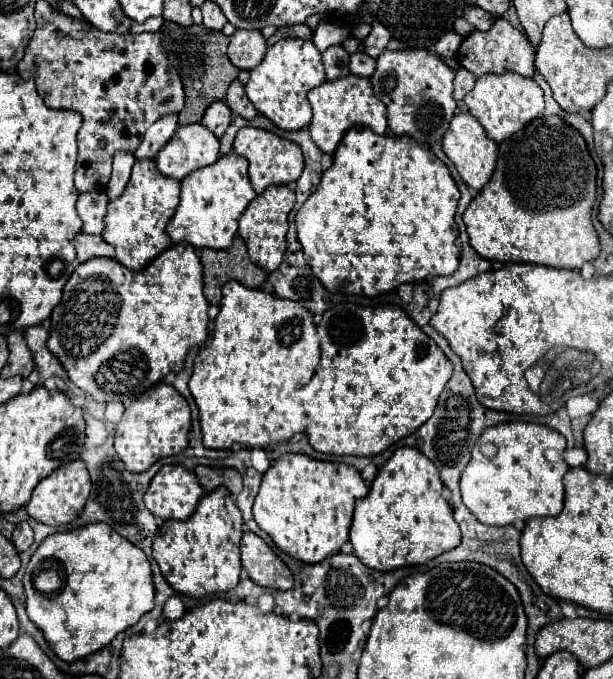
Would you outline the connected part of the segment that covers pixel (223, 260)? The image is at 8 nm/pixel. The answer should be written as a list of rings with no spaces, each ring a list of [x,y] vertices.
[[[234,237],[228,249],[200,249],[200,259],[204,265],[204,295],[210,305],[220,305],[220,287],[232,279],[248,287],[260,287],[268,277],[262,267],[250,261],[240,237]]]

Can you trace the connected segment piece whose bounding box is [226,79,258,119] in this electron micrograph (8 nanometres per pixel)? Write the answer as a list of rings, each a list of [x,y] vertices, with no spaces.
[[[238,79],[228,87],[226,103],[228,103],[228,107],[230,107],[236,115],[240,115],[240,117],[244,117],[244,119],[254,119],[256,113],[258,113],[256,107],[248,101],[248,97],[246,97],[246,93],[244,93],[244,85],[242,85]]]

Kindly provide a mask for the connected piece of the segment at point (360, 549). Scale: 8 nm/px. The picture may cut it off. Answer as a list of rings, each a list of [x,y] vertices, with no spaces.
[[[400,447],[394,455],[380,467],[376,479],[372,481],[368,497],[360,499],[354,509],[354,521],[350,527],[350,543],[354,553],[364,565],[378,571],[394,571],[406,565],[422,565],[436,555],[460,545],[460,527],[452,517],[452,507],[442,497],[444,483],[438,469],[414,447]]]

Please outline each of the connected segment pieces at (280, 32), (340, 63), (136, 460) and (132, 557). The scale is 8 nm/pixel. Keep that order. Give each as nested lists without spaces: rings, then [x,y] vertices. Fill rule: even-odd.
[[[296,23],[296,25],[284,25],[280,29],[276,29],[276,33],[268,39],[268,45],[274,45],[278,43],[280,39],[286,39],[286,37],[300,37],[300,39],[312,39],[312,29],[304,23]]]
[[[332,45],[322,53],[322,63],[326,69],[326,79],[334,81],[336,77],[344,77],[348,75],[348,63],[350,63],[350,55],[342,45]]]
[[[160,381],[158,385],[148,389],[142,397],[134,399],[130,407],[124,411],[116,427],[114,447],[128,471],[142,473],[160,457],[182,453],[188,447],[188,431],[190,431],[190,407],[186,399],[172,385]]]
[[[90,523],[80,529],[46,537],[26,567],[24,593],[28,617],[44,631],[54,653],[68,663],[106,647],[120,631],[136,625],[138,619],[154,607],[154,581],[150,561],[136,545],[120,537],[110,525],[104,523]],[[42,579],[60,579],[62,583],[58,587],[44,587]]]

